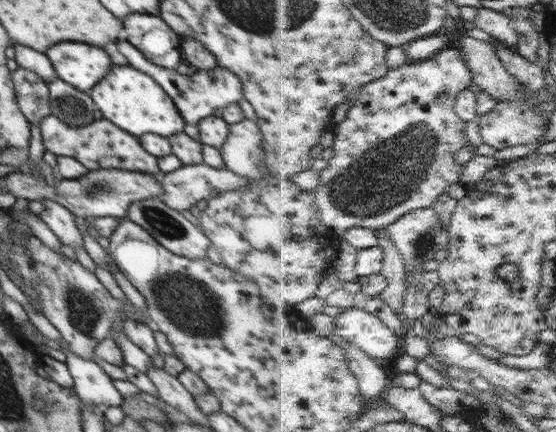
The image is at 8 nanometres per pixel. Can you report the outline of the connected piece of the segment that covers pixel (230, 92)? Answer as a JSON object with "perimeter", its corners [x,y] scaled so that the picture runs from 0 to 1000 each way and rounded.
{"perimeter":[[[212,93],[209,111],[216,125],[223,125],[234,144],[234,153],[241,153],[252,167],[263,167],[266,176],[273,176],[309,227],[317,250],[324,257],[327,273],[335,287],[354,285],[365,271],[381,266],[390,250],[403,250],[414,241],[439,241],[437,204],[432,178],[424,176],[414,160],[399,153],[388,153],[383,160],[365,164],[354,160],[349,171],[335,176],[324,171],[317,160],[295,162],[288,153],[277,153],[273,144],[266,144],[254,120],[248,120],[237,102],[230,102],[227,93]]]}

